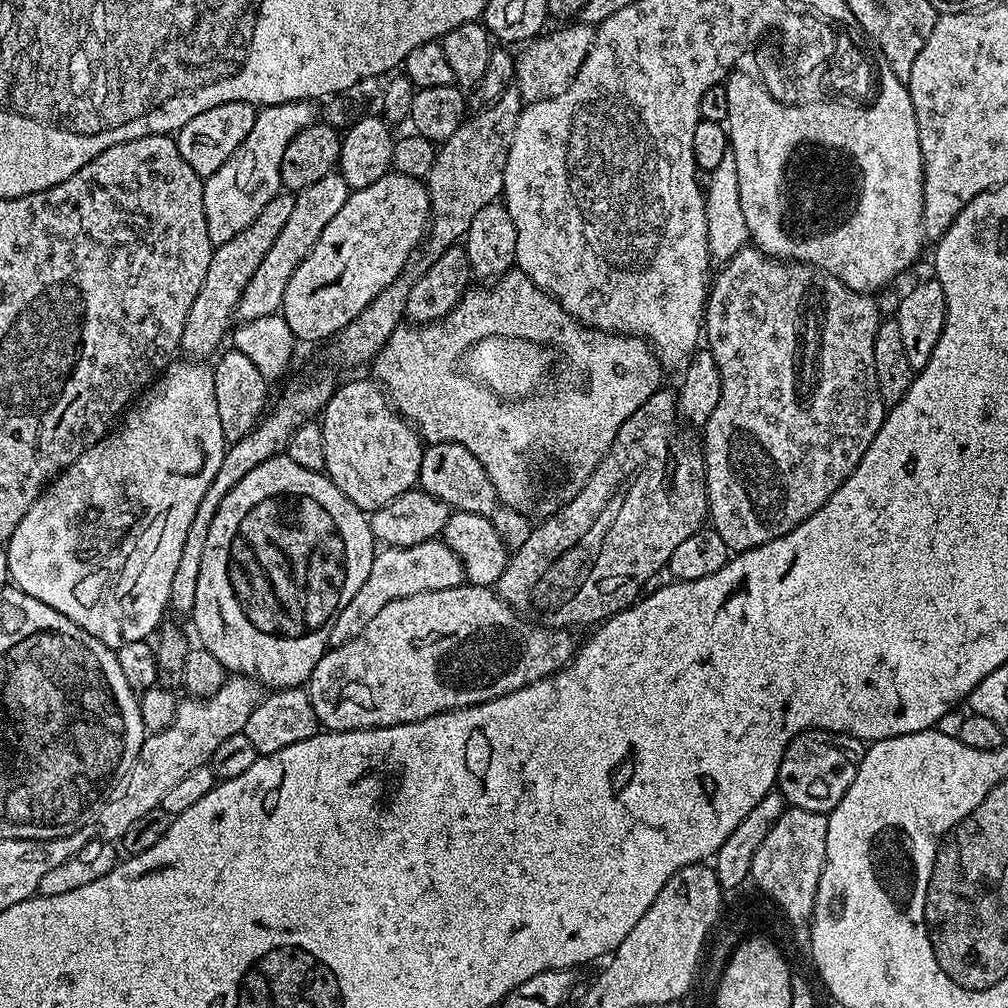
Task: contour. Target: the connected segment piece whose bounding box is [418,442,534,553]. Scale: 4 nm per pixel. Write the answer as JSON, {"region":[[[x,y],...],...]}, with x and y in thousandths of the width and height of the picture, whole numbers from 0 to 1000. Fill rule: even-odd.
{"region":[[[435,438],[425,440],[419,450],[417,463],[416,487],[427,490],[441,498],[452,496],[451,503],[456,506],[478,506],[484,517],[494,526],[494,532],[505,546],[510,549],[514,542],[519,542],[522,534],[526,534],[530,520],[524,517],[521,509],[502,503],[494,494],[494,486],[490,486],[490,478],[486,478],[486,470],[482,470],[482,462],[462,446],[462,442],[454,442],[454,438]]]}

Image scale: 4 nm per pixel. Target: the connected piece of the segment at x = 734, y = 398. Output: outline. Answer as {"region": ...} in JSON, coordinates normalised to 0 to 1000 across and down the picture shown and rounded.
{"region":[[[739,244],[736,248],[732,248],[732,252],[726,255],[717,263],[718,266],[714,271],[709,271],[708,277],[705,279],[702,288],[702,297],[700,299],[700,309],[698,312],[698,319],[700,322],[700,345],[706,350],[708,359],[714,367],[714,394],[712,395],[712,403],[708,403],[708,407],[702,412],[701,417],[696,422],[698,428],[698,444],[696,440],[696,455],[698,457],[698,473],[700,474],[700,482],[702,483],[702,511],[704,513],[705,523],[709,524],[712,530],[716,530],[716,538],[720,538],[720,542],[727,549],[733,550],[756,542],[760,538],[764,538],[768,534],[776,534],[782,528],[787,528],[793,520],[800,514],[804,514],[804,510],[811,508],[815,501],[821,497],[823,490],[827,490],[831,486],[831,482],[835,482],[835,478],[845,469],[851,462],[851,458],[855,458],[855,450],[859,450],[859,446],[863,442],[863,438],[867,438],[867,435],[871,431],[871,427],[875,423],[879,412],[879,404],[875,395],[872,393],[871,375],[868,373],[867,367],[867,337],[871,329],[871,325],[875,318],[873,306],[868,302],[866,295],[861,290],[848,290],[843,288],[843,284],[839,284],[827,272],[823,272],[817,266],[809,266],[807,262],[801,260],[775,260],[768,254],[762,254],[759,250],[754,249],[749,244]]]}

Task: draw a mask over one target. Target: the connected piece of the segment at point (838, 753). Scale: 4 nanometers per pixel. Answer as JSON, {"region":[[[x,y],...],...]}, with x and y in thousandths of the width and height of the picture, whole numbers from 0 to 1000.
{"region":[[[813,724],[794,726],[782,737],[782,743],[778,746],[774,763],[770,769],[772,785],[787,802],[808,804],[818,808],[823,807],[831,800],[831,796],[835,796],[839,784],[847,776],[853,758],[857,754],[858,745],[858,735],[846,730],[834,730],[831,726],[815,726]]]}

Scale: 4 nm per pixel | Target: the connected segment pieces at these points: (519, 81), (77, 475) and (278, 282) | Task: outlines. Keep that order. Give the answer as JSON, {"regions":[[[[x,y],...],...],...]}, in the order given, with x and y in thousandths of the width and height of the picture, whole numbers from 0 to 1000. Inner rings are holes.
{"regions":[[[[563,22],[553,32],[541,31],[531,40],[521,43],[515,49],[510,60],[510,85],[516,90],[523,102],[529,103],[542,97],[550,97],[565,85],[565,81],[573,73],[581,54],[585,54],[585,46],[591,37],[588,25],[574,22]]],[[[175,355],[167,364],[139,390],[137,396],[120,412],[117,420],[102,433],[97,439],[89,442],[77,453],[68,464],[64,464],[26,506],[22,518],[14,526],[14,530],[6,538],[8,546],[8,570],[11,578],[20,583],[30,593],[38,593],[46,597],[58,609],[69,613],[85,629],[89,629],[109,644],[120,643],[125,637],[147,635],[160,622],[159,614],[169,603],[169,577],[173,577],[173,565],[177,565],[177,554],[181,550],[181,542],[185,539],[185,526],[188,526],[188,518],[192,515],[192,506],[204,489],[220,459],[224,438],[220,431],[220,419],[216,416],[216,398],[212,396],[212,371],[205,360],[194,355]]],[[[336,170],[323,173],[323,177],[312,181],[312,185],[304,185],[304,188],[293,191],[294,199],[292,208],[288,211],[288,220],[284,220],[284,225],[281,226],[280,232],[276,232],[272,244],[268,244],[268,252],[260,256],[256,268],[252,268],[252,276],[248,276],[248,280],[244,280],[244,288],[240,288],[240,296],[234,305],[235,318],[273,313],[281,307],[284,284],[292,268],[296,268],[296,264],[306,255],[315,236],[319,236],[319,228],[327,224],[327,216],[331,216],[331,212],[335,212],[335,208],[343,204],[346,193],[345,182],[337,176]]]]}

